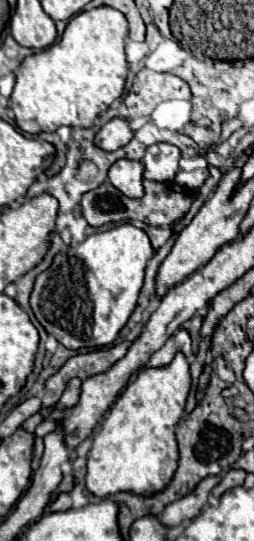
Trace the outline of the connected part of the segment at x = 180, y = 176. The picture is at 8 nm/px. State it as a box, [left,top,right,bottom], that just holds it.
[174,169,208,191]

